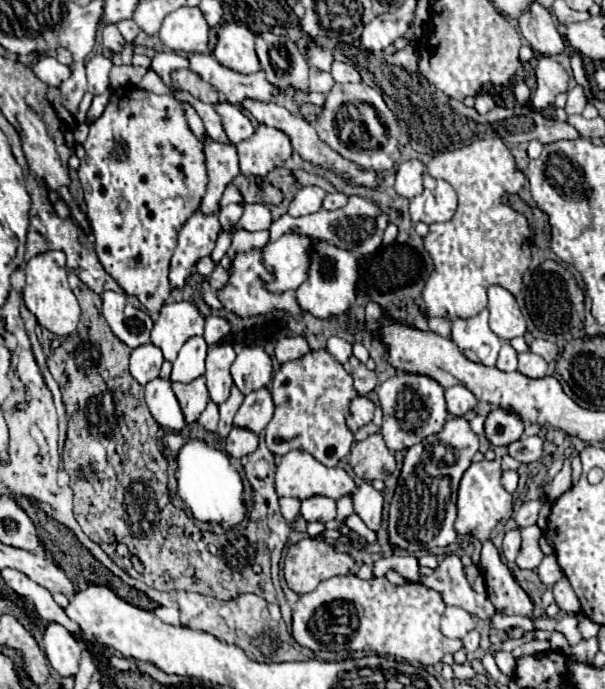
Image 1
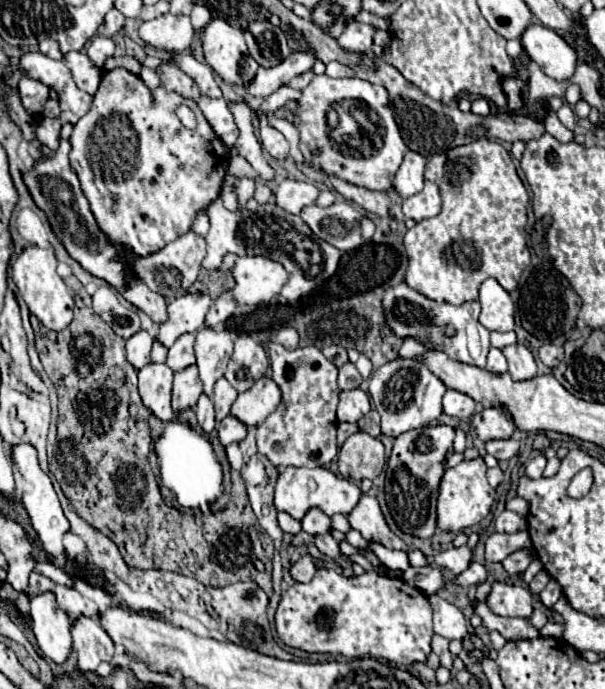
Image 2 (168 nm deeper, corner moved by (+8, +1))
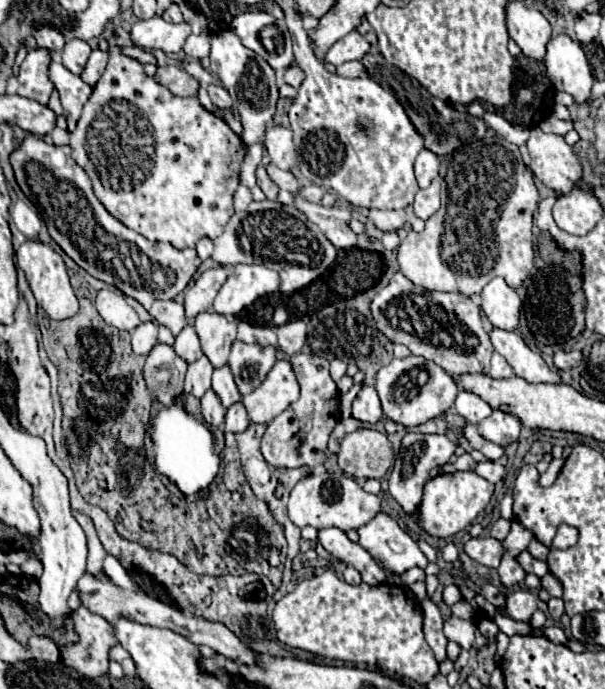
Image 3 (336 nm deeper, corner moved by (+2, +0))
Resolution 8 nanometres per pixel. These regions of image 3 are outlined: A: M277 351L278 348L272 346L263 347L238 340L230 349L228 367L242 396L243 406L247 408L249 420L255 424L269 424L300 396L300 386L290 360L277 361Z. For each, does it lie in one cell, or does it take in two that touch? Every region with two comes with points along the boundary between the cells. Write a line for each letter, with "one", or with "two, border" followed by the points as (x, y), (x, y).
A: two, border (276, 360), (265, 378), (255, 388), (242, 396)

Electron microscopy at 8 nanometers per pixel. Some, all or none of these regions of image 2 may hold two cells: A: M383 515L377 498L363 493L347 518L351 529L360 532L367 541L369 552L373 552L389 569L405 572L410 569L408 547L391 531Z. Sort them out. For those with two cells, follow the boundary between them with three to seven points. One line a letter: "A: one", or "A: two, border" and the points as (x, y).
A: two, border (367, 541), (377, 541), (389, 548), (407, 551)

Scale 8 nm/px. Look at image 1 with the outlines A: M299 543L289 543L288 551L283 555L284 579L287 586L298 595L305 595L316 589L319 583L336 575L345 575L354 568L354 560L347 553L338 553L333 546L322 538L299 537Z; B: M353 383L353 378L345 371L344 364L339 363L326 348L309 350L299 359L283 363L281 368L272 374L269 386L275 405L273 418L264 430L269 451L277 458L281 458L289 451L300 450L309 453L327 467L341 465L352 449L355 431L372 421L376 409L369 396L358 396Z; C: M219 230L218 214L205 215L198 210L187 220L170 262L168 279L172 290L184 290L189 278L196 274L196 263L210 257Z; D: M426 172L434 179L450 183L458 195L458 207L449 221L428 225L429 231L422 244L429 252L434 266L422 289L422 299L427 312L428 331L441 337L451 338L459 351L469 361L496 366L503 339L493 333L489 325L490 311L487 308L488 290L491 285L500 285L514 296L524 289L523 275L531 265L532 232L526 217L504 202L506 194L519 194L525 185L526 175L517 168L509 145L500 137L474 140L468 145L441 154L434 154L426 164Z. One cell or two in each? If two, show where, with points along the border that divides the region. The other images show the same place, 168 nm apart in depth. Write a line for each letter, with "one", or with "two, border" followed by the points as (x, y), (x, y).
A: one
B: two, border (358, 396), (355, 396), (348, 403), (348, 412), (345, 417), (346, 426), (353, 434)
C: one
D: two, border (486, 308), (482, 308), (474, 315), (466, 318), (455, 316), (449, 322), (450, 337)

